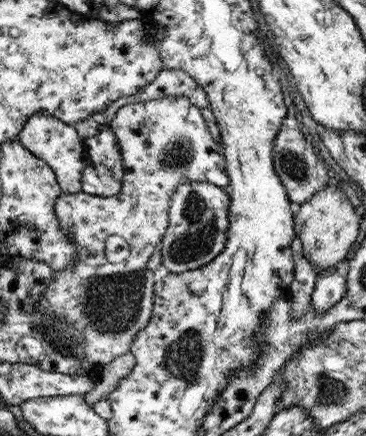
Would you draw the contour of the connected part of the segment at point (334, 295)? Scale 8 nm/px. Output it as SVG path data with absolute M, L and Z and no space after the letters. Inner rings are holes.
M337 268L318 273L311 299L315 311L327 313L327 309L343 298L346 290L346 278L337 271Z

